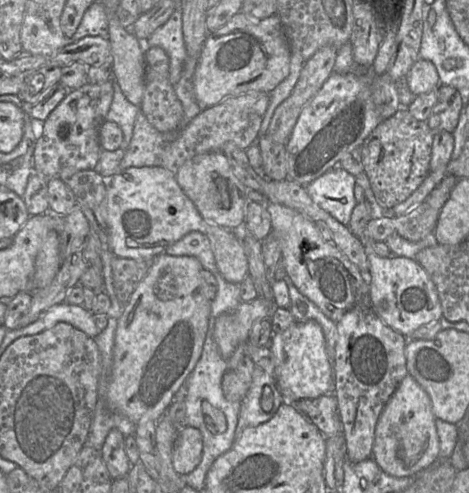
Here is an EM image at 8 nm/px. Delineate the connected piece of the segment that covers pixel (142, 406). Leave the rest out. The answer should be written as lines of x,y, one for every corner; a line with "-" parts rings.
160,254
154,258
147,275
124,305
115,334
107,405
111,411
127,417
134,424
148,420
157,423
201,357
211,315
211,301
204,293
203,269
193,256

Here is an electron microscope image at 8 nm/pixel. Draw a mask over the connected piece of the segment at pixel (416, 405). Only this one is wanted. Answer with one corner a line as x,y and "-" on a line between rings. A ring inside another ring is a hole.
407,374
385,405
375,428
372,458
379,468
393,477
420,473
439,459
440,442
432,401
421,385

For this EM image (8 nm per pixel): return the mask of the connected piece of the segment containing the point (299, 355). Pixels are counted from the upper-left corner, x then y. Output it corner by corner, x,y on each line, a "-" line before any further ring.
316,321
295,322
287,330
277,334
272,331
269,348
275,358
276,386
285,401
292,403
333,394
333,368
326,352
323,331

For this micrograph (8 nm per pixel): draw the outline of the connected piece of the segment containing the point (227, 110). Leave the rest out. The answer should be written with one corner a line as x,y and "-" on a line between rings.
264,92
245,93
228,97
217,105
203,108
182,130
176,140
163,147
161,150
161,166
176,174
178,169
189,159
199,154
221,151
223,145
229,142
240,149
247,150
259,138
260,126
270,101
269,94

